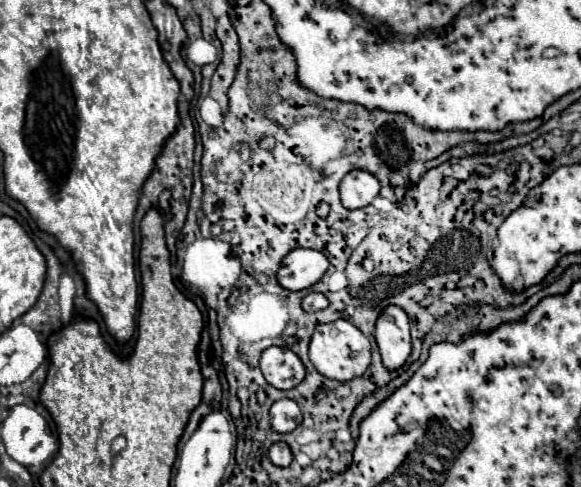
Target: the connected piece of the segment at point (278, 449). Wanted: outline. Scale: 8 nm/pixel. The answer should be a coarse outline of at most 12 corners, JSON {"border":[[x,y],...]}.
{"border":[[284,442],[272,444],[272,464],[290,466],[292,452]]}

